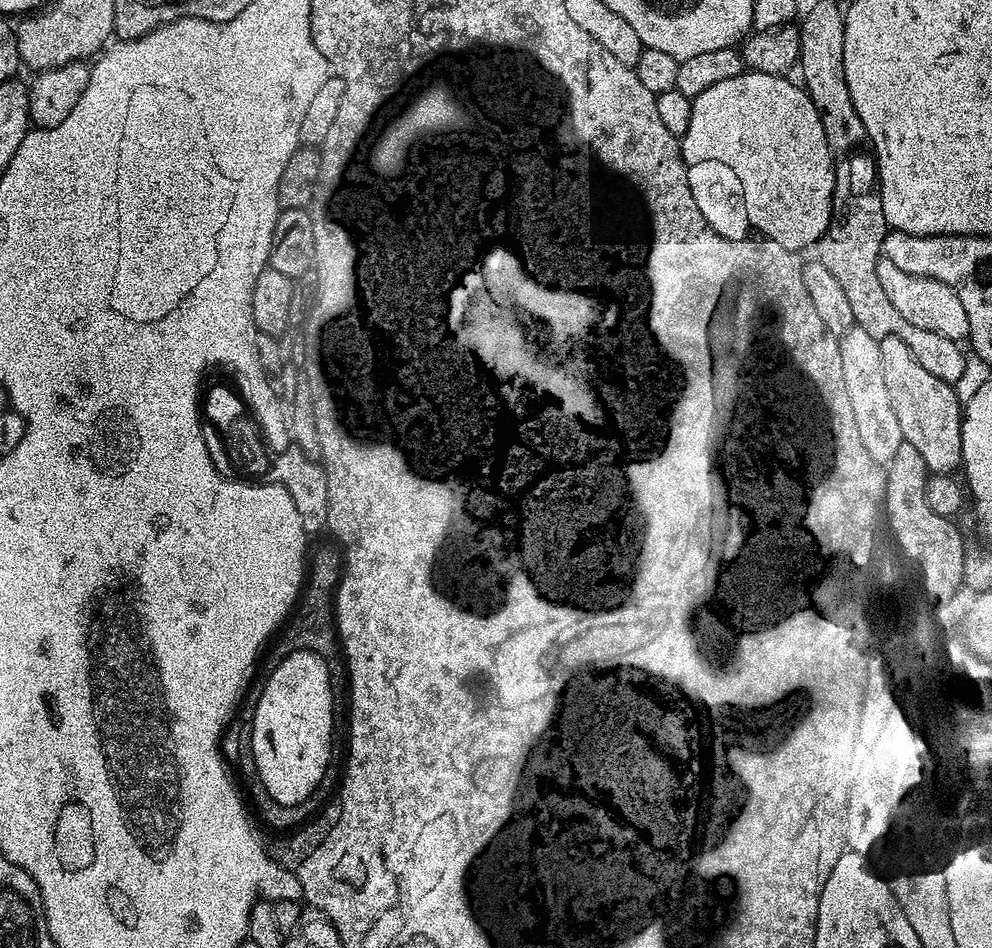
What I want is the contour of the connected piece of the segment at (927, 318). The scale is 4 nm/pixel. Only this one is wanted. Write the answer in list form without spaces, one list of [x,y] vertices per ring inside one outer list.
[[[881,258],[876,267],[878,282],[882,282],[882,290],[886,290],[886,298],[890,298],[894,310],[910,322],[910,326],[918,326],[918,330],[930,330],[934,334],[942,334],[942,338],[950,338],[957,342],[968,340],[970,322],[966,318],[966,310],[962,302],[958,302],[958,294],[950,290],[942,282],[934,278],[922,278],[918,274],[906,274],[906,270],[898,270],[894,262]]]

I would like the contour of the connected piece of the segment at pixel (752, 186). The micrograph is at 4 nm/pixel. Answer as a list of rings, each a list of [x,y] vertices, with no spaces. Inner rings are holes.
[[[742,71],[739,76],[726,78],[726,82],[718,82],[718,86],[710,86],[702,94],[698,94],[692,101],[692,113],[690,114],[690,126],[686,134],[680,140],[680,155],[684,160],[724,160],[724,164],[732,164],[736,172],[740,172],[740,180],[744,180],[744,196],[748,196],[748,216],[764,228],[765,241],[771,242],[777,248],[785,248],[787,252],[803,253],[803,248],[811,249],[824,235],[832,221],[832,195],[834,194],[834,166],[832,155],[826,142],[826,134],[822,130],[822,118],[814,106],[814,102],[804,91],[799,83],[791,84],[791,79],[782,76],[771,76],[761,72]]]

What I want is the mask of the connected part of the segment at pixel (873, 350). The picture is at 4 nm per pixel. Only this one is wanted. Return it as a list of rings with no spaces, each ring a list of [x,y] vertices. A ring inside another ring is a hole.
[[[853,326],[840,340],[840,353],[842,388],[850,394],[850,404],[854,406],[852,417],[856,419],[860,441],[869,451],[870,460],[876,460],[881,466],[887,465],[895,458],[898,448],[905,439],[902,426],[898,422],[898,414],[894,412],[894,406],[890,402],[890,390],[886,386],[879,339],[866,334],[866,330],[862,330],[859,326]]]

